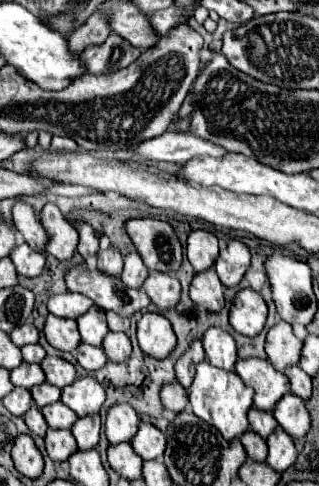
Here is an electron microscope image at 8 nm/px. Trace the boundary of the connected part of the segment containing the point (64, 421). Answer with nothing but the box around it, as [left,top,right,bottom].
[42,402,78,430]

